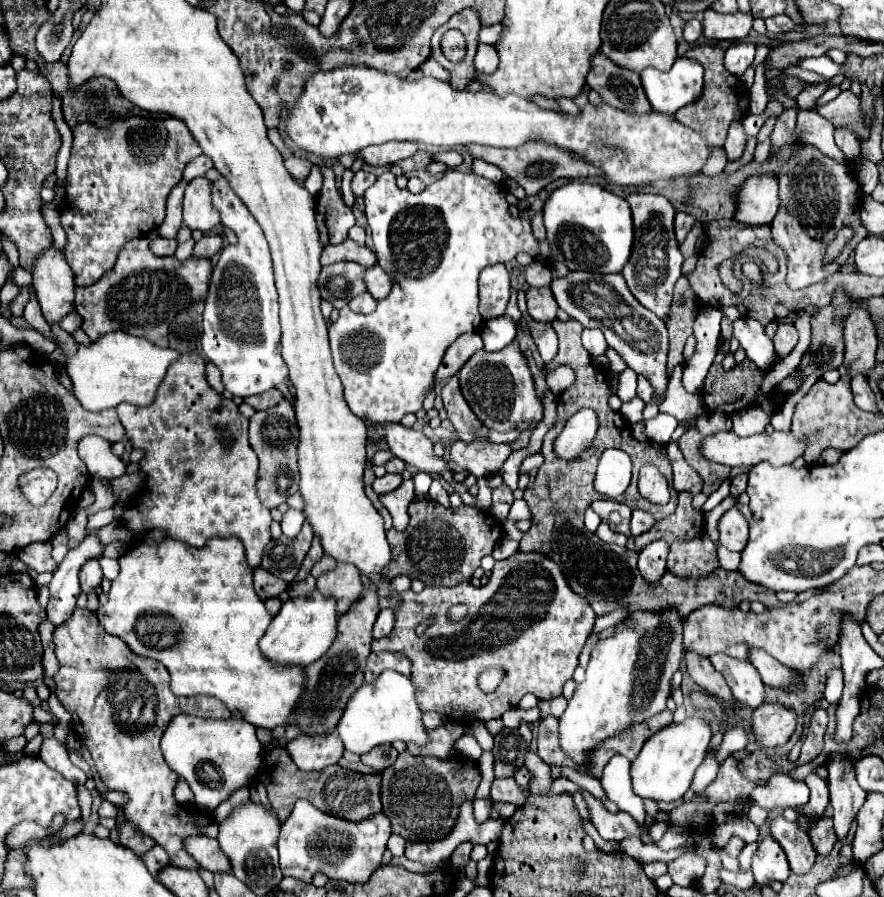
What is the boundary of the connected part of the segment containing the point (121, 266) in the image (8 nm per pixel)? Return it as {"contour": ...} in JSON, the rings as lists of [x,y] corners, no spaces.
{"contour":[[[134,238],[132,242],[126,242],[118,254],[116,266],[100,278],[100,282],[94,282],[92,286],[76,288],[76,298],[74,298],[74,308],[82,316],[82,330],[88,334],[90,340],[96,340],[98,336],[112,332],[112,330],[122,330],[132,336],[142,336],[148,338],[156,346],[168,346],[168,328],[170,322],[174,320],[176,312],[182,308],[190,306],[190,302],[204,300],[208,294],[208,282],[210,282],[212,266],[208,258],[196,258],[190,256],[188,260],[180,262],[176,256],[164,256],[156,258],[148,246],[148,238]]]}

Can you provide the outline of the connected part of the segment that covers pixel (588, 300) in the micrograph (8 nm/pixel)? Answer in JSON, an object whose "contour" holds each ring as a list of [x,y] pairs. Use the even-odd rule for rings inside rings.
{"contour":[[[570,272],[568,278],[556,278],[552,282],[552,292],[558,306],[572,318],[578,320],[584,328],[600,328],[606,336],[608,346],[612,346],[620,358],[636,374],[648,378],[654,388],[652,400],[644,408],[644,420],[658,414],[658,402],[668,386],[666,356],[668,356],[668,330],[662,320],[656,318],[650,310],[640,306],[638,300],[630,296],[630,290],[622,274],[596,274],[596,272]],[[618,294],[624,294],[618,298]]]}

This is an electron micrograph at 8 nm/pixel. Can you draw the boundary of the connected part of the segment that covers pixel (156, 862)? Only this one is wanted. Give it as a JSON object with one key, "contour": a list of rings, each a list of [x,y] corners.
{"contour":[[[156,844],[152,850],[148,850],[148,854],[144,854],[142,860],[144,860],[144,866],[148,868],[148,872],[150,872],[152,876],[156,876],[164,866],[170,864],[166,850],[164,850],[162,846],[158,846],[158,844]]]}

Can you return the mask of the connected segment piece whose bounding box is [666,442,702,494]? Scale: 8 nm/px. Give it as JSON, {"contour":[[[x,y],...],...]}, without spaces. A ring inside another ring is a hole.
{"contour":[[[668,442],[668,460],[672,464],[672,472],[674,472],[674,488],[678,492],[686,490],[690,494],[698,494],[702,490],[702,478],[700,474],[684,460],[682,450],[678,448],[676,442]]]}

